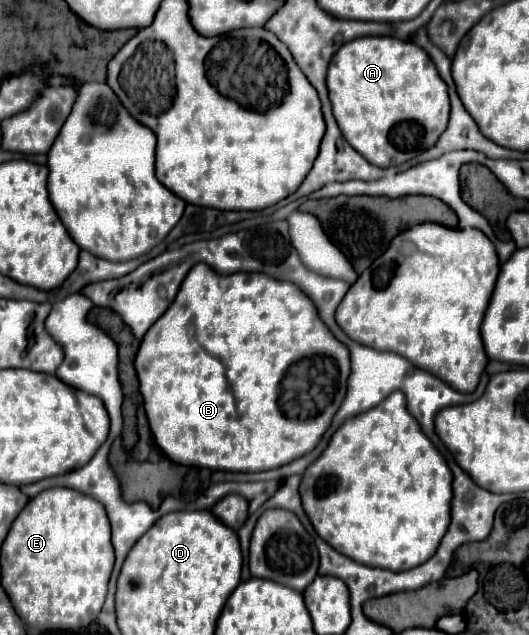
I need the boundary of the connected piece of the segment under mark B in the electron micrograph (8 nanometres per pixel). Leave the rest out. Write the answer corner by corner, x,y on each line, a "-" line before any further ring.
197,264
189,270
185,280
181,282
181,288
173,304
143,336
143,342
135,358
135,368
137,368
137,378
139,378
139,392
145,402
143,406
147,412
149,428
153,432
155,444
165,452
169,460
177,464
201,466
209,470
257,472
257,470
271,470
287,462
293,462
295,458
305,456
319,444
323,432
329,428
331,418
341,406
347,392
349,350
327,330
325,324
321,324
311,300
295,284
281,282
259,272
237,272
237,274
221,276
215,270
211,270
207,264

